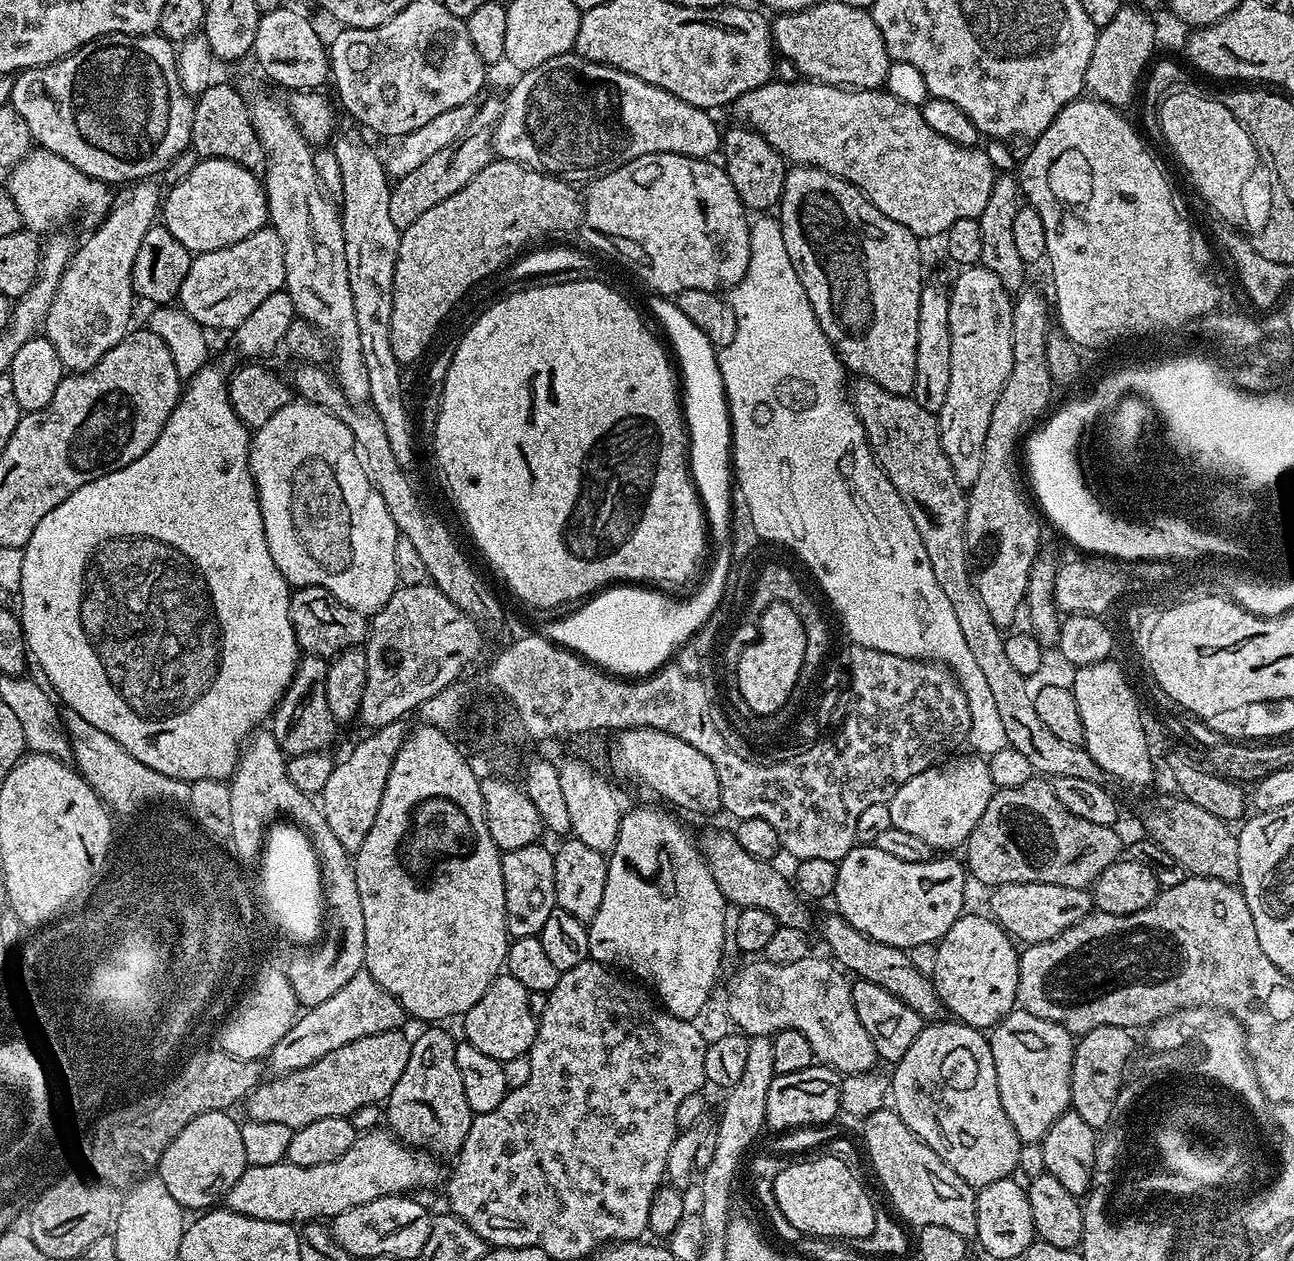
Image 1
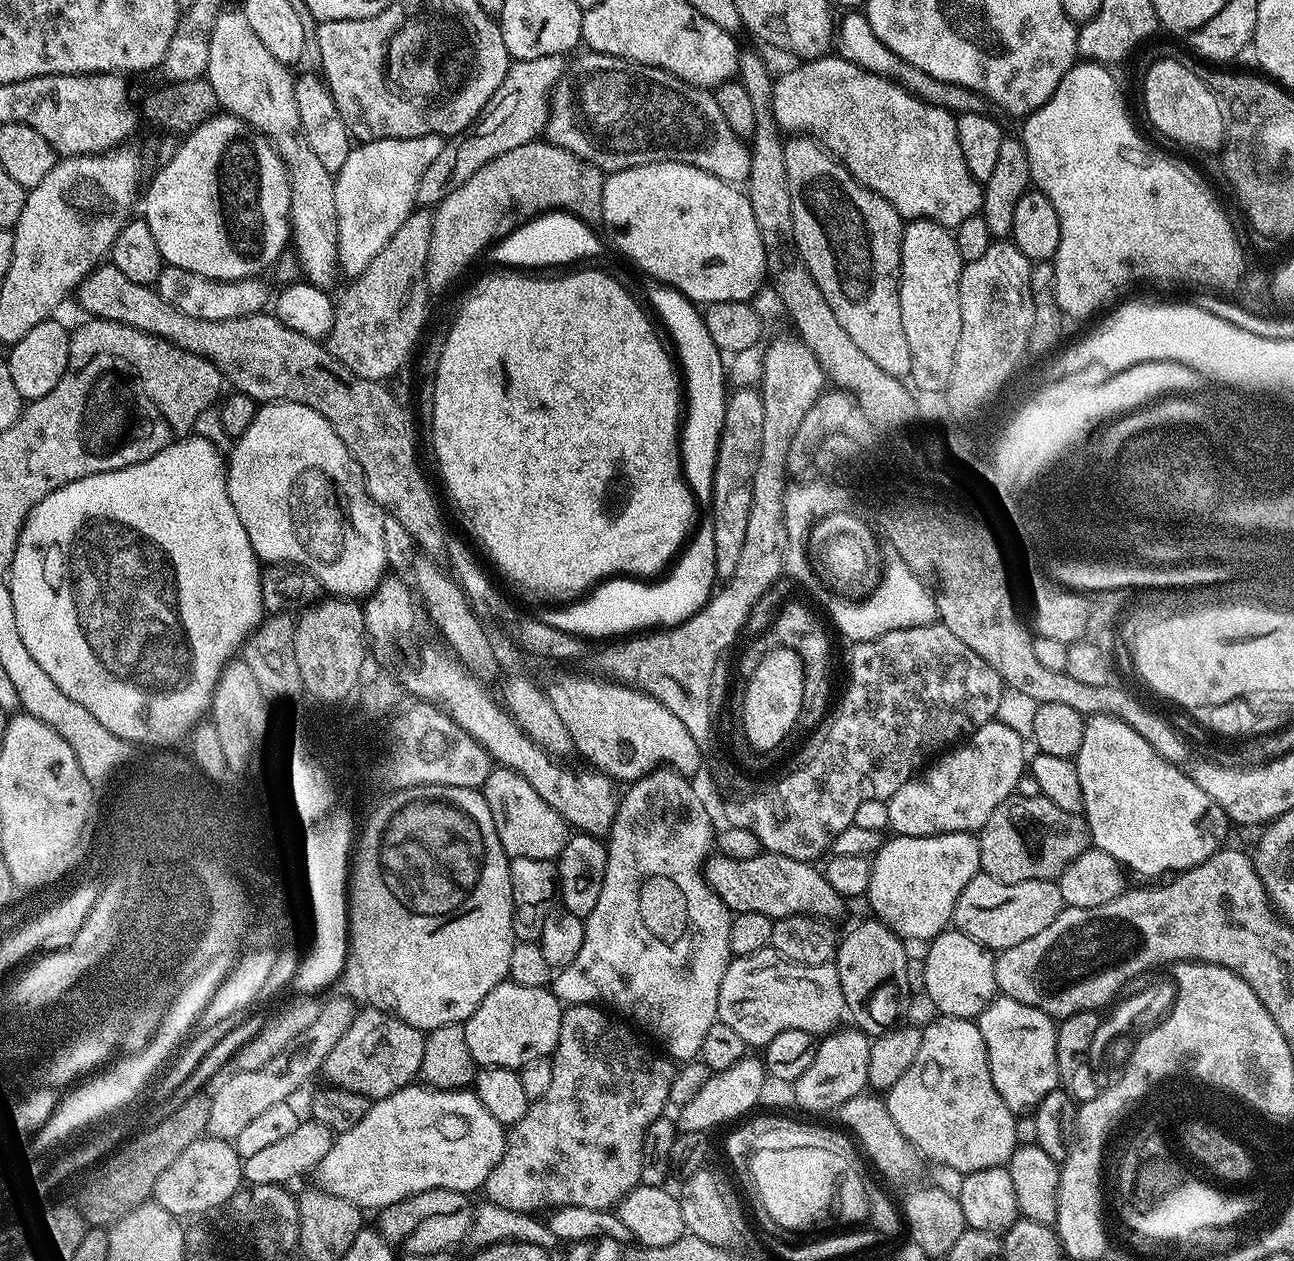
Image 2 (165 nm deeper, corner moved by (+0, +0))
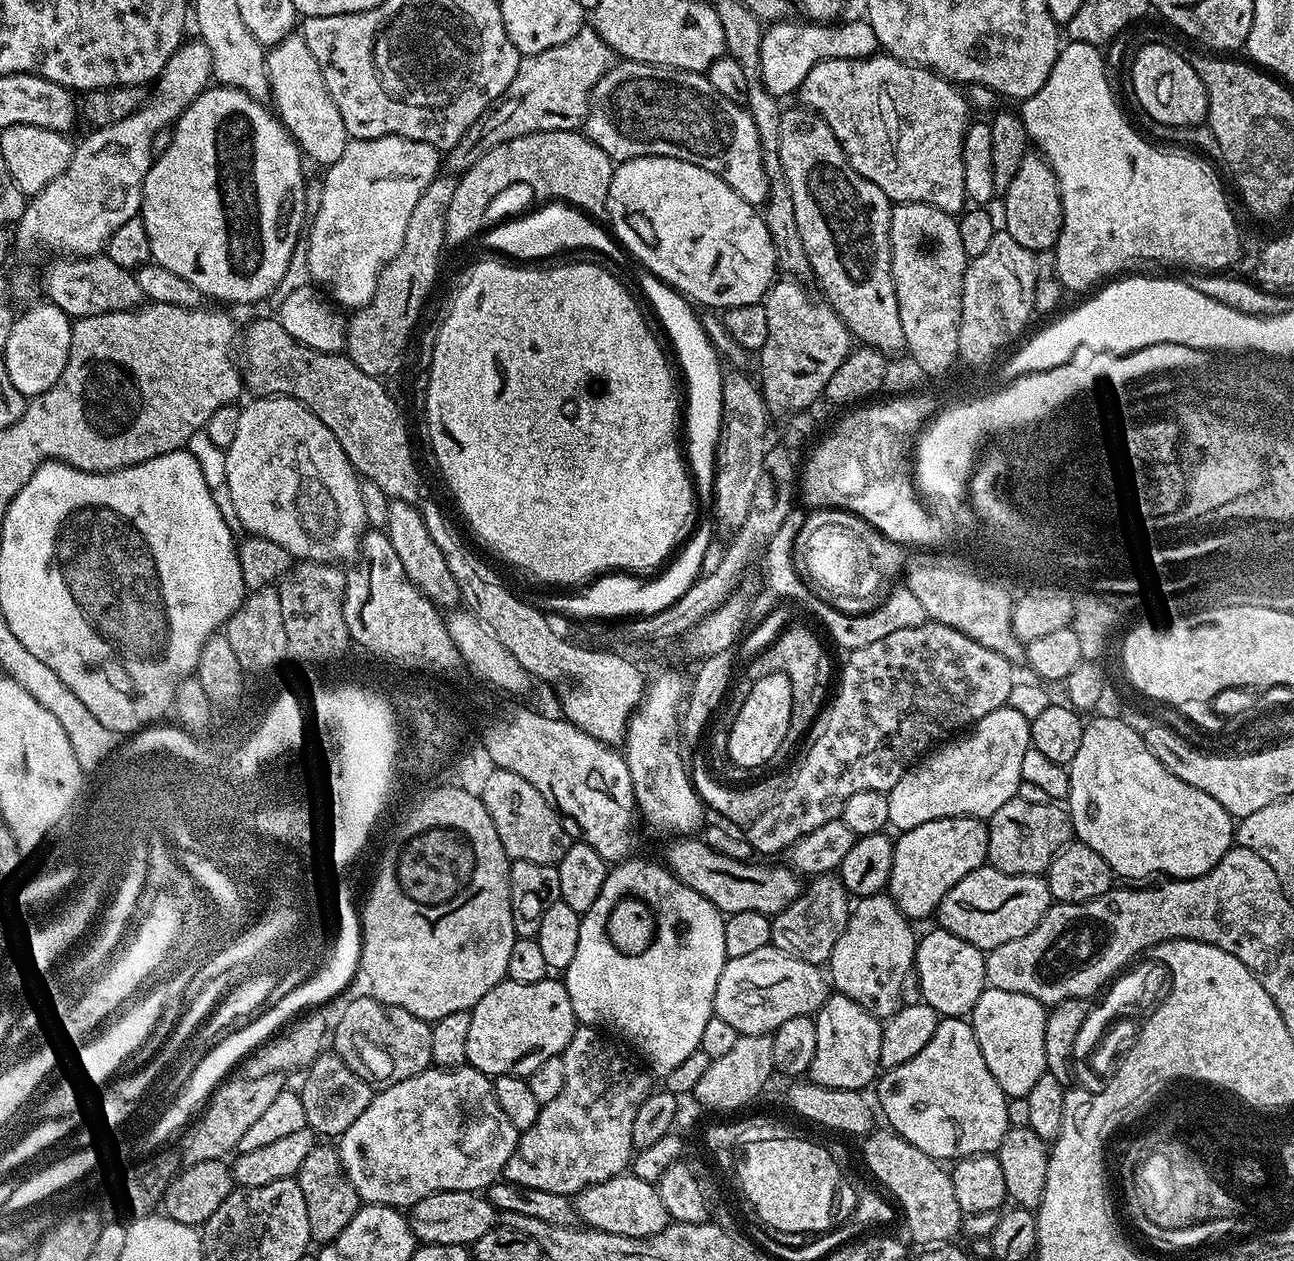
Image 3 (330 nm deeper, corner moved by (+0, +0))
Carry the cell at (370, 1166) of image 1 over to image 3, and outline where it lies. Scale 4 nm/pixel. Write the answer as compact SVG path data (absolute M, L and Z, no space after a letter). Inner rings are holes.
M429 1066L422 1074L418 1074L414 1078L406 1078L406 1082L398 1082L389 1088L379 1089L373 1095L370 1106L366 1106L366 1110L362 1110L362 1115L350 1125L350 1130L346 1130L338 1138L338 1151L340 1153L340 1161L344 1167L344 1173L350 1178L354 1190L358 1190L363 1203L385 1204L391 1208L407 1210L430 1194L438 1194L439 1192L479 1193L481 1190L487 1190L490 1185L501 1179L510 1154L514 1154L517 1139L516 1127L512 1125L510 1118L506 1118L506 1110L502 1110L502 1106L498 1104L498 1098L494 1094L494 1083L489 1076L482 1074L476 1068L467 1066L447 1070Z

